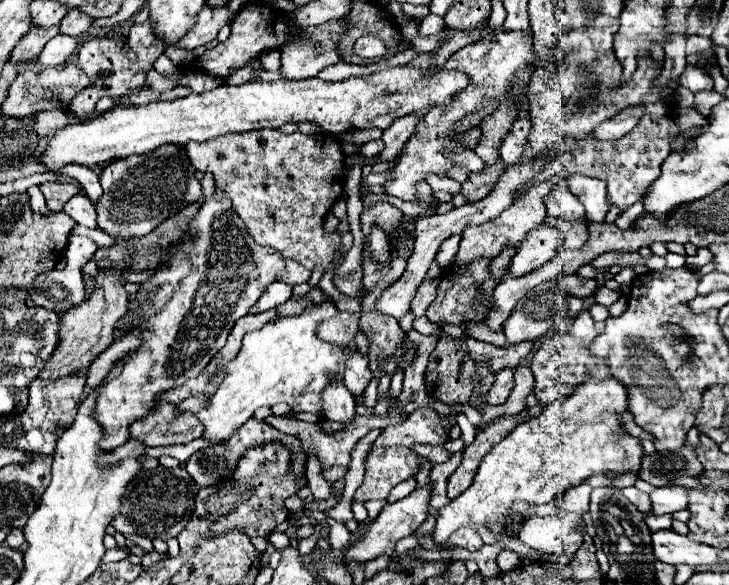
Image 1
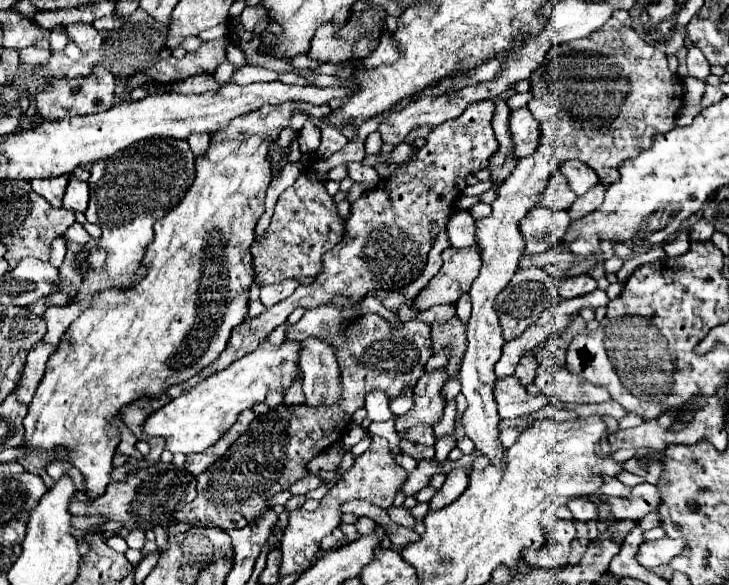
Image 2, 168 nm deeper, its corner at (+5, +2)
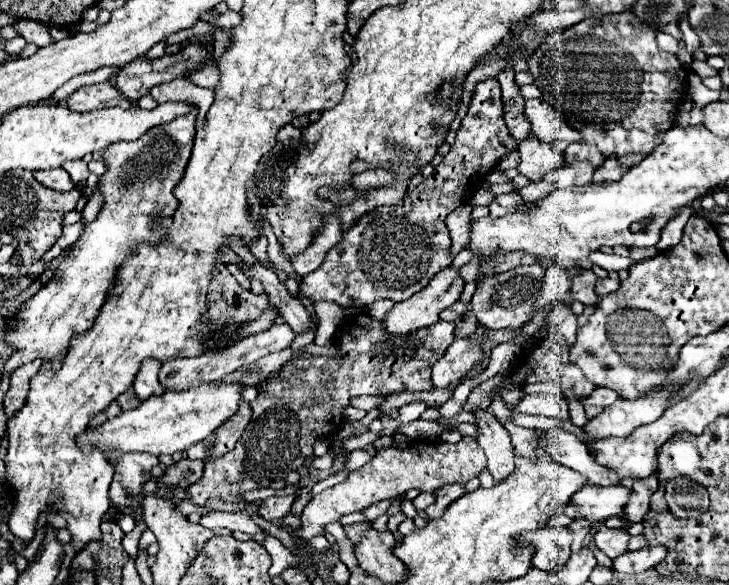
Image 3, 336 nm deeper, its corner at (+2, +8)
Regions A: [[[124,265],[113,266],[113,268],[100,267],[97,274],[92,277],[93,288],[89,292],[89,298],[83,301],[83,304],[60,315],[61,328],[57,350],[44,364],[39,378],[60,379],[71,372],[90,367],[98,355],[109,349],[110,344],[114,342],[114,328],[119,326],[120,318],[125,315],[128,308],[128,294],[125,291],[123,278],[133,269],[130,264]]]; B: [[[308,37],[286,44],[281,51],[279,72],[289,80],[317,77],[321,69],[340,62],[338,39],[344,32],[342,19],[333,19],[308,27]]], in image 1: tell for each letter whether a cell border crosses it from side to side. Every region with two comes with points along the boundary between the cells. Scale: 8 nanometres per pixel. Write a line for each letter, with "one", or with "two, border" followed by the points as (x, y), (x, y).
A: one
B: one

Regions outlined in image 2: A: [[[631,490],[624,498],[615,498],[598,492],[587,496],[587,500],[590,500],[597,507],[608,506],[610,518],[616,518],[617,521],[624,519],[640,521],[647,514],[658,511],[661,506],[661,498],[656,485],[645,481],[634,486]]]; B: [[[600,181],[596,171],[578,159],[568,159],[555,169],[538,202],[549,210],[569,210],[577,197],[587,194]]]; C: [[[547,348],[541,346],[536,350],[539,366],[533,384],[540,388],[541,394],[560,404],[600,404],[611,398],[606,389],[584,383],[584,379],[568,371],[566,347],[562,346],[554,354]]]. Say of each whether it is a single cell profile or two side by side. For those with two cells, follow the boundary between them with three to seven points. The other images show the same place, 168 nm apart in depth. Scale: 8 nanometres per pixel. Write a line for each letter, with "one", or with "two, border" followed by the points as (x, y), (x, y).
A: one
B: two, border (560, 167), (562, 175), (568, 182), (569, 189), (576, 197)
C: one

